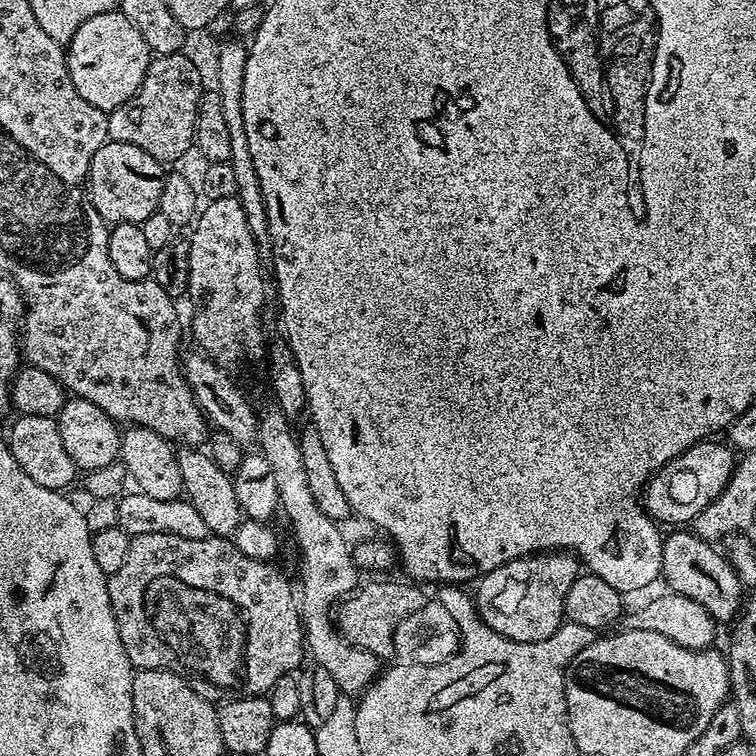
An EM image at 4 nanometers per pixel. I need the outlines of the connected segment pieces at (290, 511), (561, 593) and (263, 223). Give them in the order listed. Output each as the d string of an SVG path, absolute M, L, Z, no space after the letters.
M274 404L266 407L258 416L259 438L257 445L259 451L266 457L274 473L274 482L278 485L280 508L292 522L292 530L296 544L300 550L300 588L298 584L298 596L302 601L302 623L304 626L304 642L311 659L322 665L329 674L334 674L334 682L338 682L341 693L360 694L376 679L381 671L381 661L373 654L361 648L356 648L348 643L340 634L334 623L334 609L349 594L356 591L356 564L352 561L352 552L339 528L339 523L326 517L314 501L314 496L307 485L306 466L303 465L302 452L297 435L292 432L291 419L287 418L281 409Z
M545 552L523 556L481 576L474 607L480 620L514 642L542 642L565 623L566 594L581 575L582 565L571 552Z
M236 40L220 42L217 47L217 64L214 69L214 76L218 78L216 91L220 95L222 110L226 119L226 126L229 127L231 158L229 163L234 168L237 184L237 199L243 210L246 211L247 222L250 225L251 233L254 234L255 244L258 246L259 262L265 271L272 271L273 268L273 242L270 239L268 228L268 212L265 210L264 196L261 194L261 184L258 182L257 171L250 155L250 144L246 135L245 119L242 118L242 86L245 82L245 66L248 57L247 45Z

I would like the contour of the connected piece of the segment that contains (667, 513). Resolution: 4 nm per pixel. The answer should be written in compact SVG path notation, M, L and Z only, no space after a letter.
M716 438L698 441L690 446L690 450L678 454L678 458L664 464L652 475L642 493L642 503L653 520L664 526L691 525L698 513L710 506L710 502L714 502L722 490L726 490L738 456L727 443L719 444L718 441Z

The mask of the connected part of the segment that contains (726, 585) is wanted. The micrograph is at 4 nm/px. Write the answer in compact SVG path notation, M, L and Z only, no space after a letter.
M672 530L672 533L667 533L664 536L664 545L662 546L662 580L663 583L668 583L668 588L673 593L684 595L686 598L693 599L698 602L709 612L716 622L721 620L728 620L732 622L739 617L746 599L745 584L739 580L738 574L733 570L731 562L725 557L723 551L715 552L713 545L697 536L691 530Z

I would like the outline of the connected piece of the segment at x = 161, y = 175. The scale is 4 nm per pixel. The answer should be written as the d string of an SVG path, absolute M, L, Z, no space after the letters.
M109 140L92 159L88 171L88 195L92 197L94 210L98 210L100 217L109 225L141 225L159 209L165 175L165 165L146 154L146 150L130 146L130 142Z

